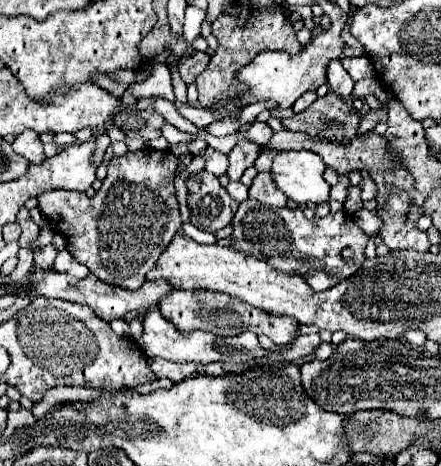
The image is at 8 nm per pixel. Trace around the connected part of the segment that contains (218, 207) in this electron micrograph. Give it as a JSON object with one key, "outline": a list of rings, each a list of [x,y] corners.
{"outline":[[[201,170],[187,180],[187,206],[191,210],[191,224],[205,232],[217,232],[229,224],[237,202],[229,198],[217,176]]]}

